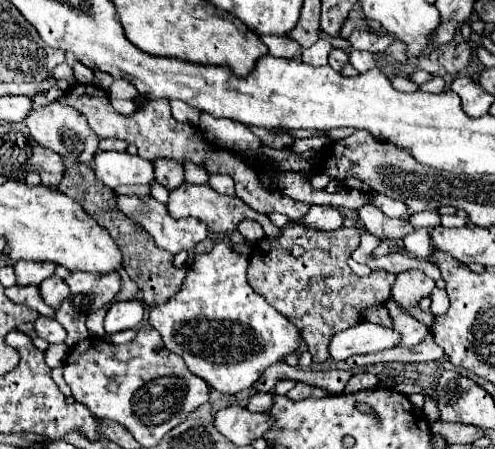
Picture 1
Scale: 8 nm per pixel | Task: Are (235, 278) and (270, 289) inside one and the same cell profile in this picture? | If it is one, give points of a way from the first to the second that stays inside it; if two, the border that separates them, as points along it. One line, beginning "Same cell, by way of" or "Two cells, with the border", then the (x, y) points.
Two cells, with the border (249, 256), (247, 269), (249, 285), (257, 293), (263, 295), (273, 307), (279, 310), (281, 315), (284, 315), (297, 327), (300, 338)

